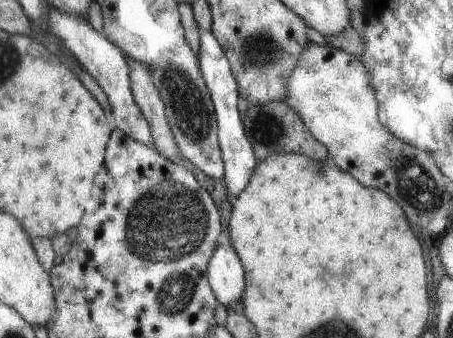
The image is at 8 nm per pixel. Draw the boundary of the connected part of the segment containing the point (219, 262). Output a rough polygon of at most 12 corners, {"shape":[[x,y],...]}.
{"shape":[[225,232],[209,258],[217,303],[240,301],[244,271]]}

